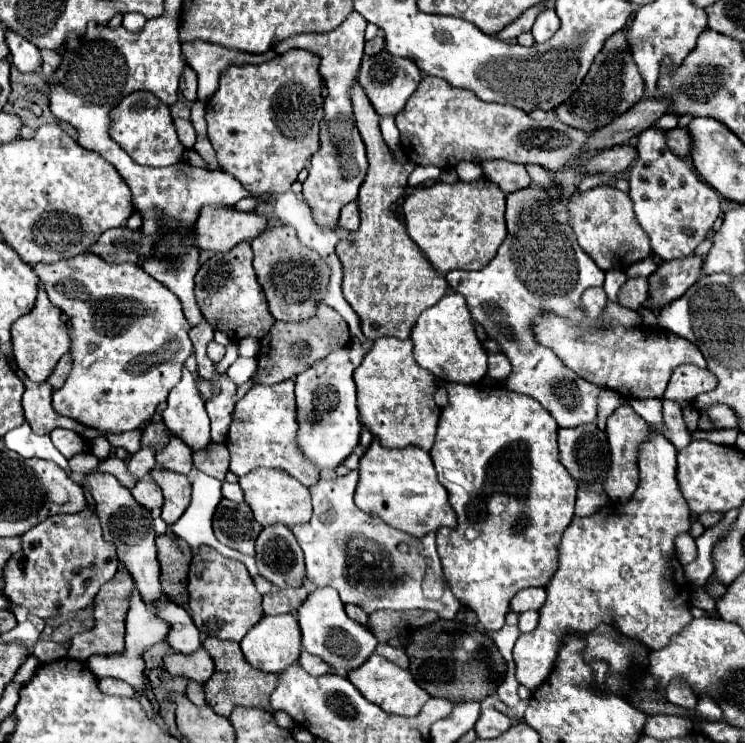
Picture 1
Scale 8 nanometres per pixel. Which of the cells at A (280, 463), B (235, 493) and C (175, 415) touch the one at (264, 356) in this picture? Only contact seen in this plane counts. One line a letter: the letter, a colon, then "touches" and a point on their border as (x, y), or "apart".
A: touches (274, 383)
B: apart
C: apart

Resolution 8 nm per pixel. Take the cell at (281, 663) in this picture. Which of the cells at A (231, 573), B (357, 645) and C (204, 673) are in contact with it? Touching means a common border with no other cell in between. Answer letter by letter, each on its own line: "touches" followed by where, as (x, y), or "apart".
A: touches (251, 627)
B: touches (299, 630)
C: apart

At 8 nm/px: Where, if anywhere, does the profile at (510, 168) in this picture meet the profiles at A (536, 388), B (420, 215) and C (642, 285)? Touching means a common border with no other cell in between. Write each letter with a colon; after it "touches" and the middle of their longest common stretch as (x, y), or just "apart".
A: touches (519, 189)
B: touches (495, 183)
C: apart

